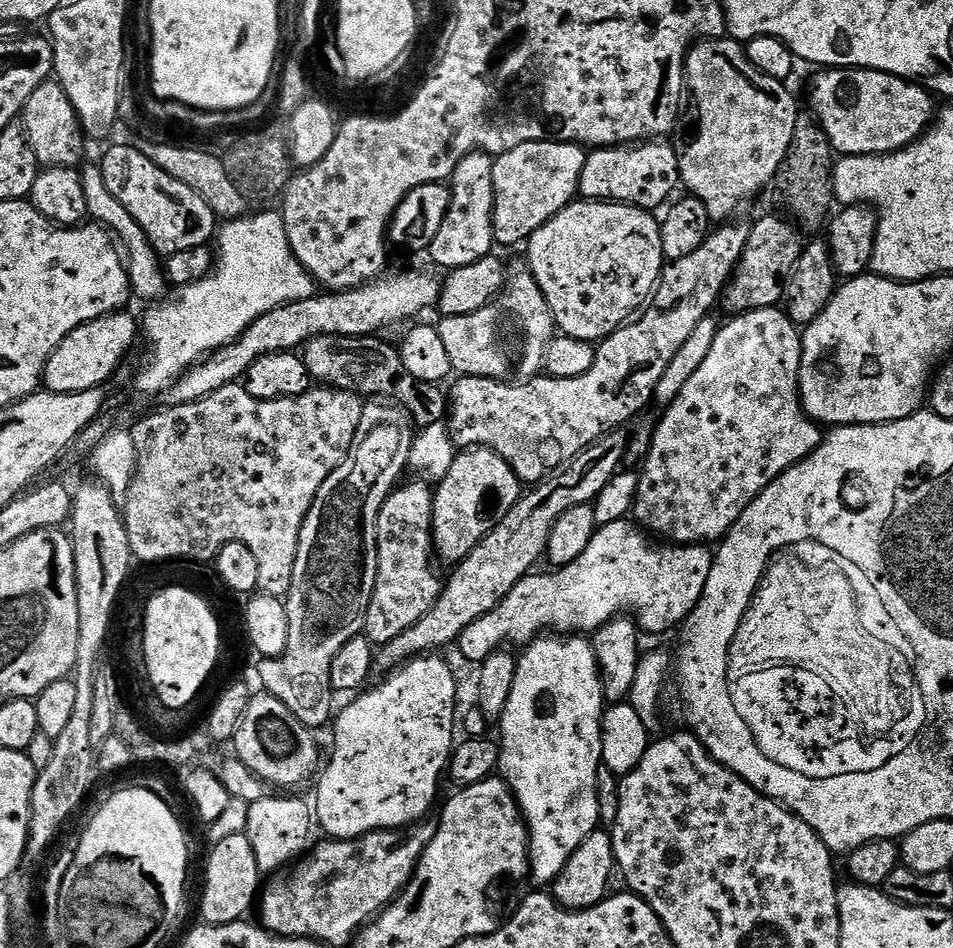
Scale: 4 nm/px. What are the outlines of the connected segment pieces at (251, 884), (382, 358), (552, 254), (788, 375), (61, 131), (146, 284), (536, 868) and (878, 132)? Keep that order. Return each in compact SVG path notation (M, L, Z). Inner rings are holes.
M240 832L211 845L210 851L208 865L204 868L204 893L200 896L199 919L206 924L232 924L235 920L244 920L251 908L253 911L262 888L262 873L254 849L245 833Z
M379 335L319 336L304 345L304 365L317 385L341 388L361 398L387 398L407 410L420 428L441 423L450 407L445 389L416 380L414 374L402 366L399 347L380 339L384 338Z
M580 198L554 214L550 222L534 230L526 242L527 267L538 282L556 319L556 327L563 335L589 342L605 340L614 334L614 330L629 323L649 303L660 283L660 274L666 267L660 220L652 216L655 215L649 209L635 208L632 204Z
M779 307L763 308L733 315L729 320L732 320L729 324L719 325L706 362L702 362L690 382L682 386L682 394L665 407L668 409L652 434L652 447L642 460L644 472L639 473L635 523L680 546L703 545L708 542L704 540L716 542L727 536L742 510L746 510L770 482L808 459L822 439L821 425L808 417L800 402L804 341L801 329L792 323L787 311Z
M49 78L42 86L38 86L38 90L34 90L34 94L30 94L22 113L22 123L26 138L30 138L37 164L45 168L76 168L85 159L84 129L80 126L80 119L70 98L66 98L66 90L62 90L55 79Z
M95 163L87 164L83 165L80 177L82 178L82 191L86 194L86 210L89 217L95 223L107 228L114 237L128 269L128 286L131 295L135 299L137 296L140 300L148 300L147 302L159 301L170 288L164 274L161 257L146 238L142 226L138 226L138 222L134 222L130 210L126 210L126 206L122 206L122 202L118 202L118 198L114 198L114 194L110 194L110 189L106 187L106 178L102 178L100 167Z
M548 634L537 638L527 645L518 656L518 674L514 674L514 690L510 690L510 702L506 702L506 710L498 721L500 736L500 767L499 775L508 783L508 788L516 796L516 804L524 814L524 823L528 826L528 867L531 879L536 879L540 886L551 885L553 880L562 874L566 862L570 862L570 854L590 838L590 834L597 831L600 824L600 807L598 806L598 790L596 779L598 770L602 766L602 718L606 701L602 682L600 681L600 667L596 661L596 651L592 648L591 639L580 634Z
M830 68L812 84L812 108L830 138L833 153L885 156L912 144L928 131L933 119L933 93L919 83L873 68Z

